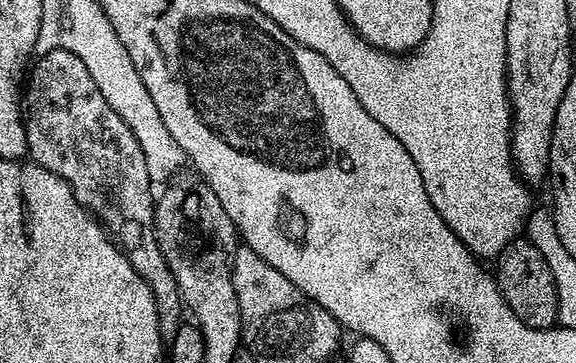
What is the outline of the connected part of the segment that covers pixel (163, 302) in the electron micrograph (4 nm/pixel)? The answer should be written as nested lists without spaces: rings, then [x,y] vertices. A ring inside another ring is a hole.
[[[67,50],[43,52],[32,61],[23,100],[28,108],[28,159],[69,181],[73,197],[101,221],[133,269],[149,283],[161,325],[176,325],[177,315],[183,312],[181,294],[153,233],[154,185],[149,179],[147,158],[143,158],[131,126],[107,106],[107,98],[99,94],[99,86],[95,86],[87,66]]]

